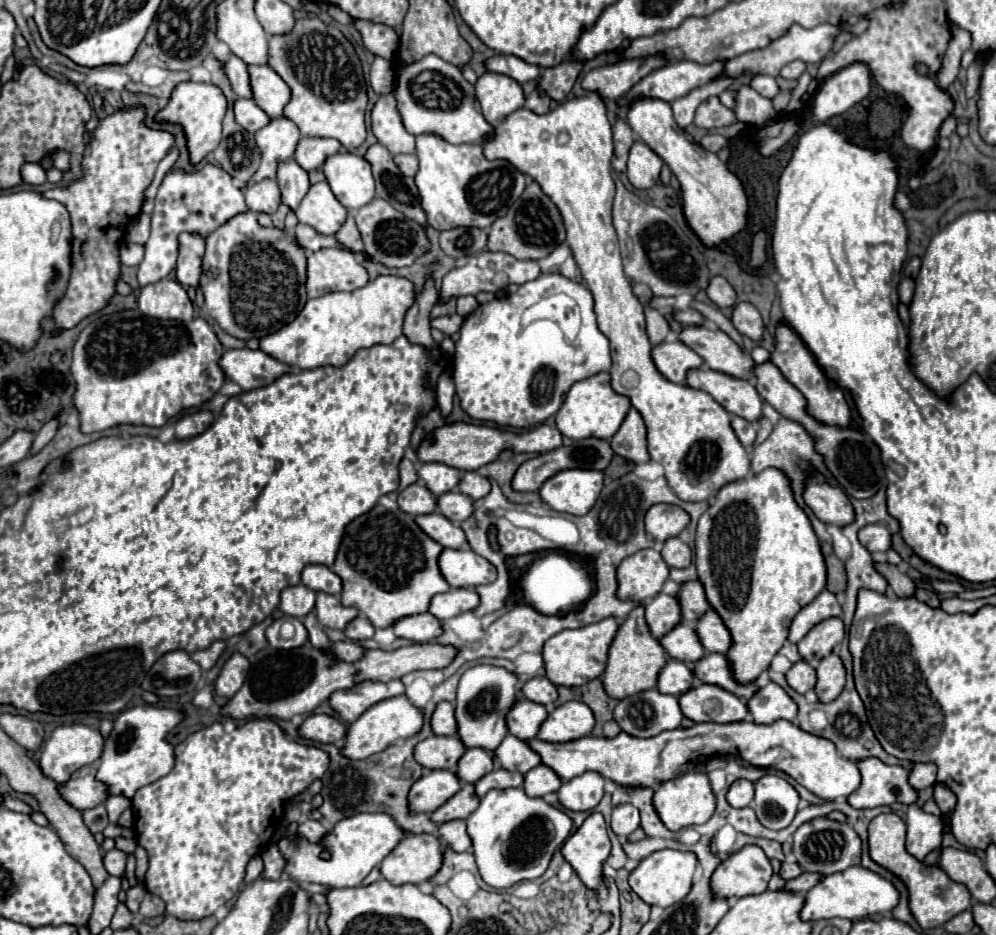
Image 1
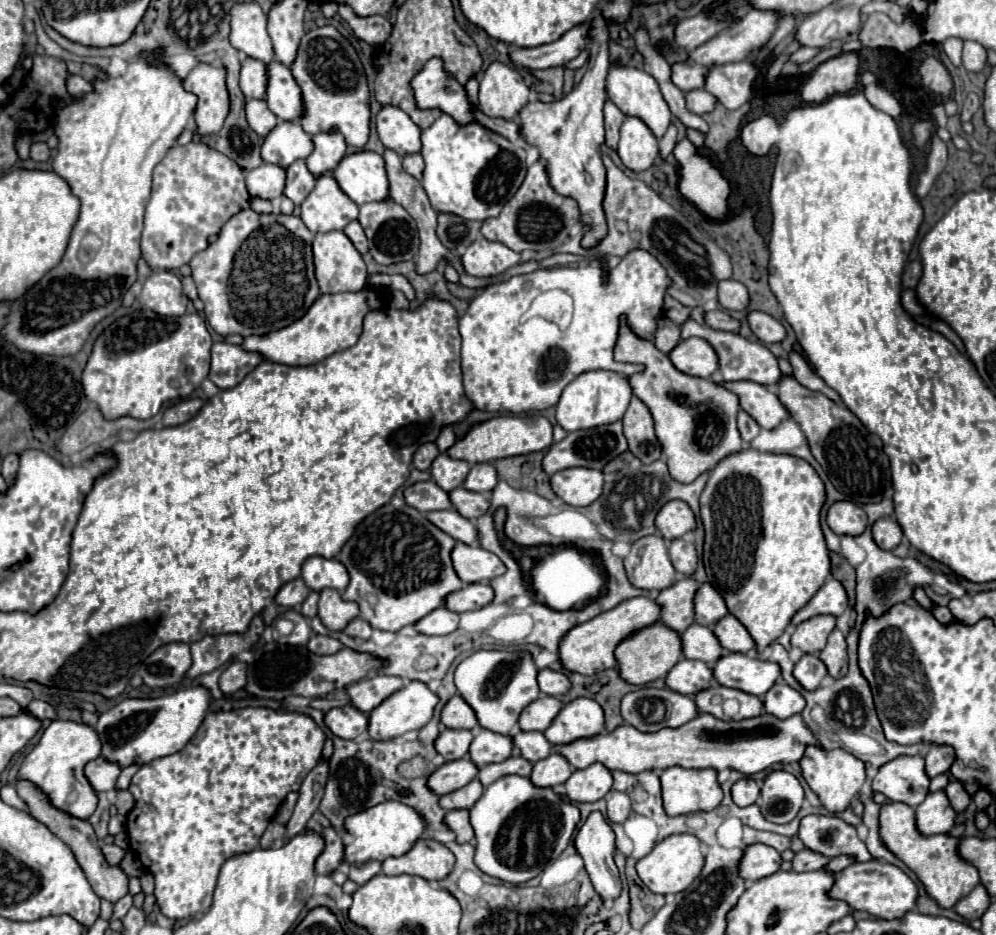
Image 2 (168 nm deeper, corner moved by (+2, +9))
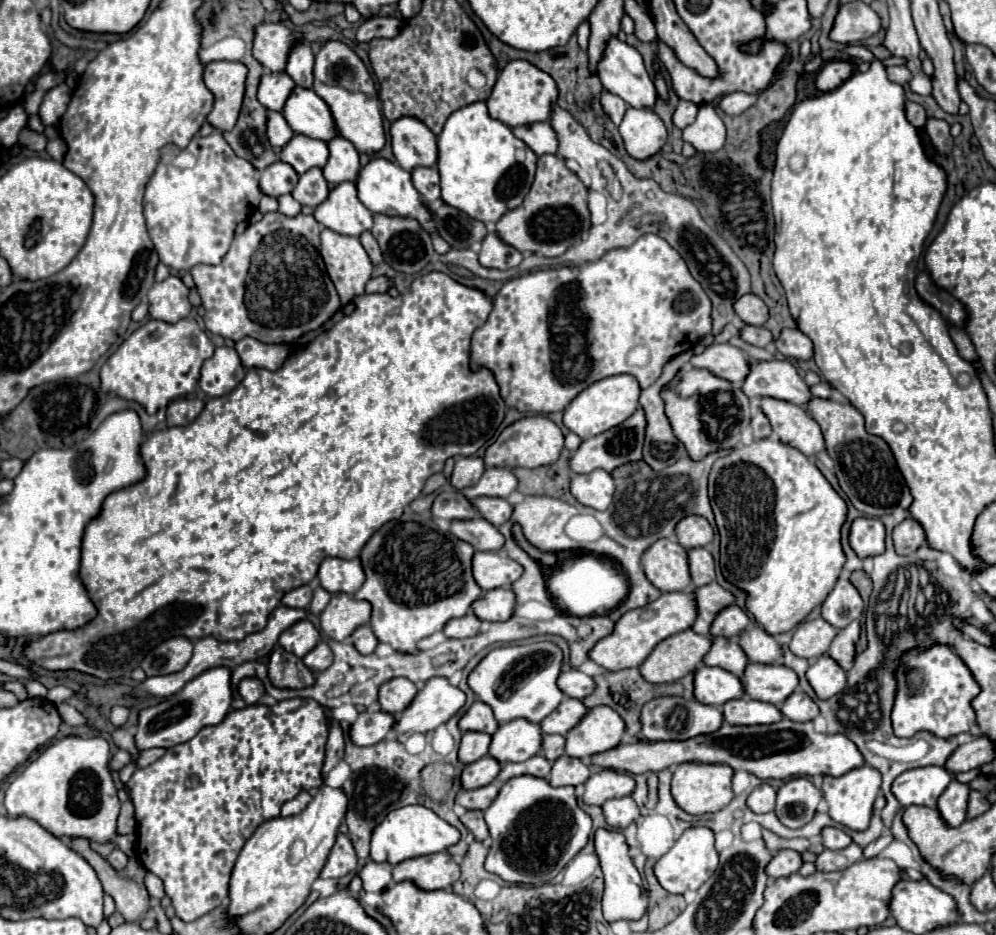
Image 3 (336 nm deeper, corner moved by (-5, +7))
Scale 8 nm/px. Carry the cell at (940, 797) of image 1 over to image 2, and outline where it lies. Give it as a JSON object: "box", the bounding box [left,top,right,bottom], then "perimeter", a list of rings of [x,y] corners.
{"box":[945,780,971,814],"perimeter":[[[951,780],[951,782],[947,784],[945,794],[947,794],[947,798],[949,798],[949,802],[951,802],[951,806],[953,806],[953,810],[955,810],[957,814],[961,814],[961,812],[971,804],[969,794],[965,792],[963,784],[957,782],[957,780]]]}

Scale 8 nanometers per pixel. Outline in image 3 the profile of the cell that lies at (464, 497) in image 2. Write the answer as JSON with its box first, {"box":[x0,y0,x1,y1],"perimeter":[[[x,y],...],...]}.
{"box":[474,498,512,526],"perimeter":[[[474,498],[474,508],[494,526],[502,526],[502,522],[508,522],[512,516],[512,506],[504,498]]]}

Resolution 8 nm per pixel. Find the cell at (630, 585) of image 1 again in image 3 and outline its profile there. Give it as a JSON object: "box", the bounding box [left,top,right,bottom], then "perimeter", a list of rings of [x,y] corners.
{"box":[642,538,692,592],"perimeter":[[[674,538],[654,542],[642,556],[642,568],[646,578],[662,592],[678,592],[692,586],[688,550]]]}

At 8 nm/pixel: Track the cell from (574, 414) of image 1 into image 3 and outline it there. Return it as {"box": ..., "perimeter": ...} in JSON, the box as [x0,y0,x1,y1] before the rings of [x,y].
{"box":[564,374,640,440],"perimeter":[[[618,374],[618,376],[610,376],[604,380],[594,382],[592,386],[588,386],[586,390],[582,390],[564,410],[564,426],[578,434],[582,440],[586,438],[594,438],[618,424],[622,424],[626,418],[630,418],[634,414],[634,410],[638,408],[638,396],[640,396],[640,386],[638,380],[630,374]]]}

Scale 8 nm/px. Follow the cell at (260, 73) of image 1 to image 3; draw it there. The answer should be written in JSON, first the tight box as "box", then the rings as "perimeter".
{"box":[284,86,338,142],"perimeter":[[[296,86],[284,106],[284,118],[296,134],[330,142],[338,136],[328,104],[314,92]]]}

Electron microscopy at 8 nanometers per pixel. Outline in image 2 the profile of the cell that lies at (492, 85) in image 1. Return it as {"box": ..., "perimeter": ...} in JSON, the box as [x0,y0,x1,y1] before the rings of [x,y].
{"box":[479,62,529,120],"perimeter":[[[493,62],[481,76],[479,84],[479,108],[483,114],[491,118],[505,118],[505,120],[515,120],[517,112],[529,102],[529,88],[521,74],[501,62]]]}

